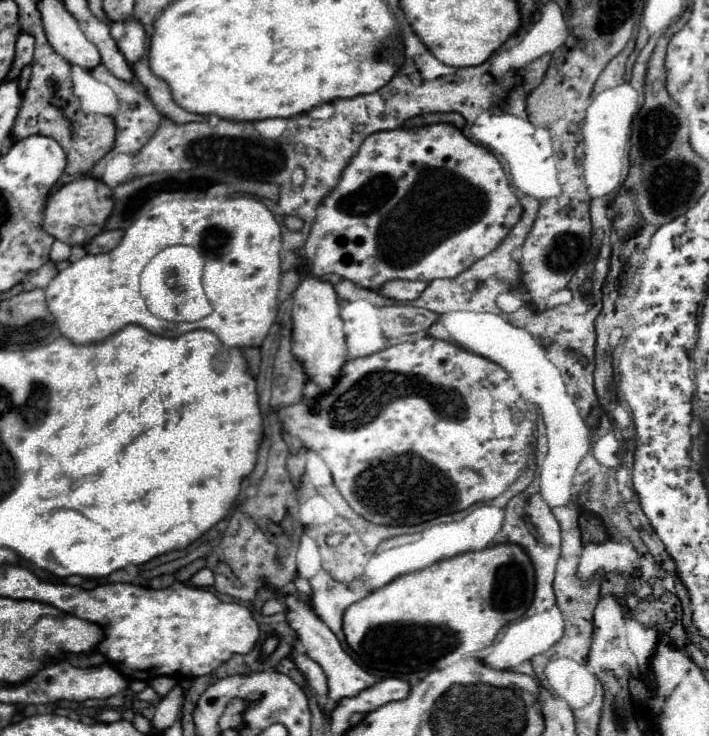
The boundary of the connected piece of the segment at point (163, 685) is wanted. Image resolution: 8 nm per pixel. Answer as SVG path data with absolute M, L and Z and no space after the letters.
M156 677L150 685L158 693L158 697L164 697L170 693L170 689L176 685L176 681L172 677Z

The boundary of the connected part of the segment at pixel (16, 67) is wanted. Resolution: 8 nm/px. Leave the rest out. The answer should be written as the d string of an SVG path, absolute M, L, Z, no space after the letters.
M20 33L16 41L16 61L12 61L12 69L8 71L8 77L20 77L22 69L32 63L34 53L34 39L26 33Z

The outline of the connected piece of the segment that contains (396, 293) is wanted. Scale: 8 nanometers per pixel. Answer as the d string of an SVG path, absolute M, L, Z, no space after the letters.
M394 279L384 283L378 293L382 297L388 299L396 299L396 301L414 301L422 291L424 291L426 283L424 281L402 281L402 279Z

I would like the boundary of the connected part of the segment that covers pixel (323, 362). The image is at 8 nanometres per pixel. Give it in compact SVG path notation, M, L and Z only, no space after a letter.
M304 275L298 289L294 291L292 321L292 355L302 365L302 371L308 377L308 381L316 383L320 387L320 393L328 393L342 377L342 367L348 361L340 305L334 287L318 277Z

